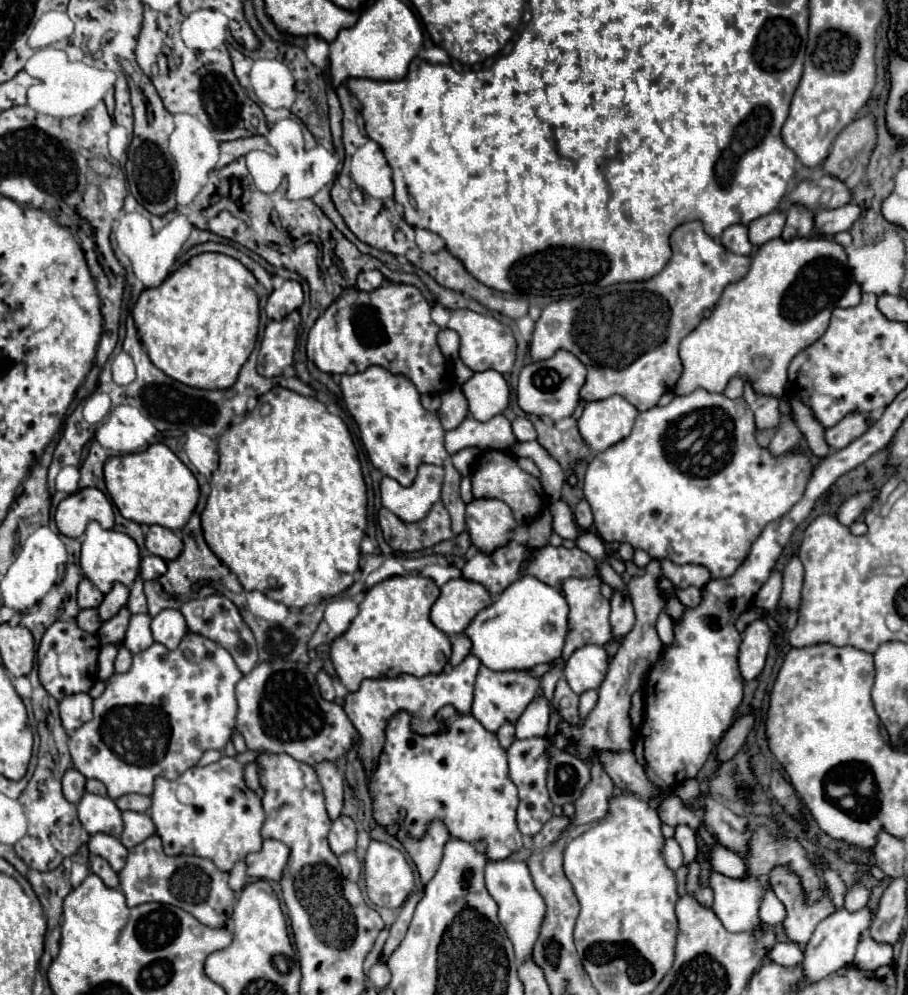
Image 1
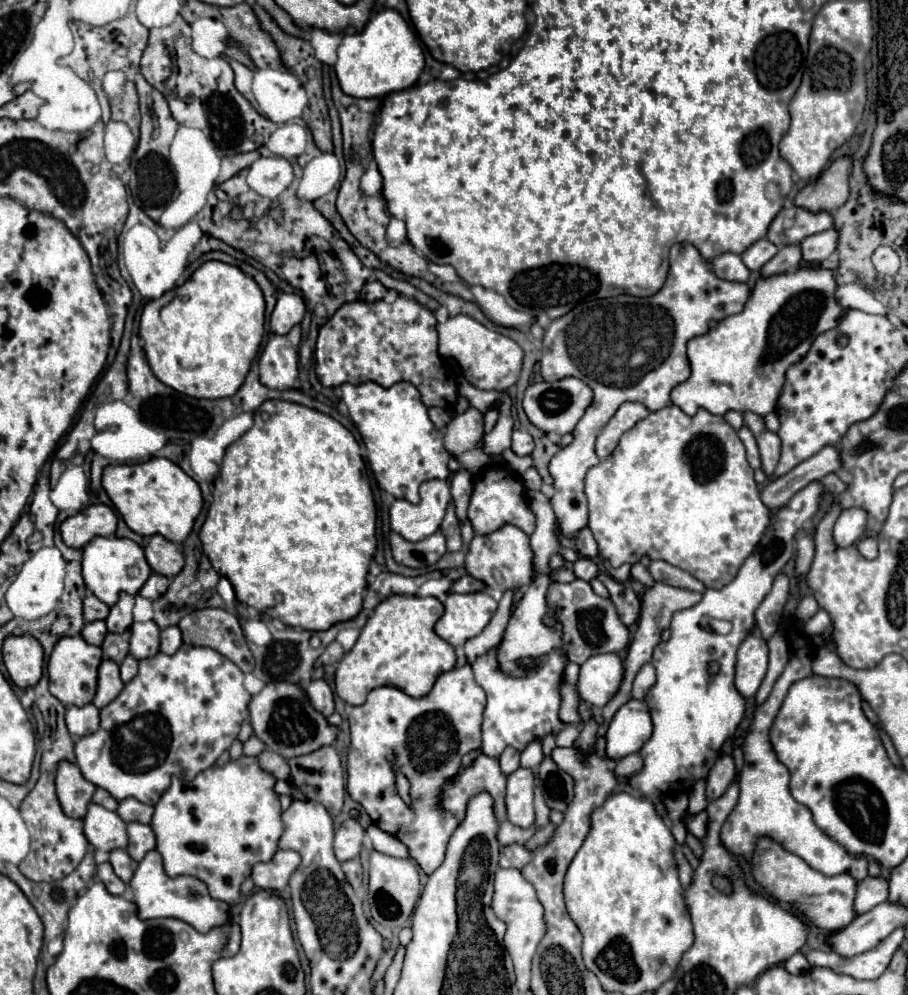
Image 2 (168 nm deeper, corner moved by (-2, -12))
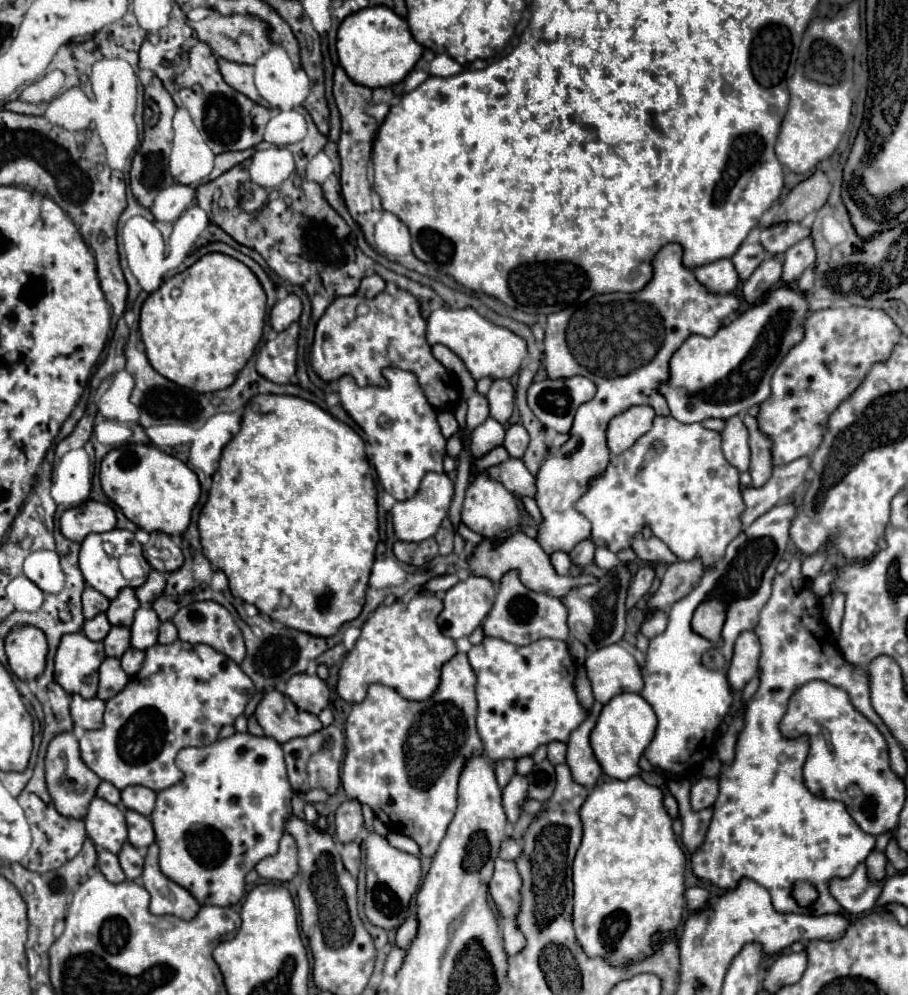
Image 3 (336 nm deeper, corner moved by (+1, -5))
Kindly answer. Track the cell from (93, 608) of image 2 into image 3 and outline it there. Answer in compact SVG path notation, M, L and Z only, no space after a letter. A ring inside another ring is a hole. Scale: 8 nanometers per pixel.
M87 587L83 591L83 615L85 619L93 619L97 613L107 611L109 607L109 599L103 597L99 591L95 591L93 587Z

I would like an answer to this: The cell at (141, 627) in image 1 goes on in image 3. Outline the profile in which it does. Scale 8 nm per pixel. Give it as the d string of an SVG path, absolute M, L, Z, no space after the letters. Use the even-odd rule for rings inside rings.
M137 609L135 621L131 625L131 647L133 649L149 649L157 643L159 635L159 617L153 609Z

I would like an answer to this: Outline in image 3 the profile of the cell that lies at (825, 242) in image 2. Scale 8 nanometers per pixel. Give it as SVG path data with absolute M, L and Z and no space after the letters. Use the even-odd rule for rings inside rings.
M805 237L805 241L799 241L797 245L789 247L789 253L783 255L783 281L795 283L801 273L811 267L817 259L817 251L813 247L813 239Z

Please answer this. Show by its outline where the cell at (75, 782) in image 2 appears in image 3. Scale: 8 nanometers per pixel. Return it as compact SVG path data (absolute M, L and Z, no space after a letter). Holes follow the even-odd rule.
M61 733L57 735L47 749L45 757L45 769L47 769L47 787L49 795L53 795L55 809L65 815L65 817L77 817L83 819L89 807L89 801L95 797L95 789L101 783L101 779L83 765L83 759L79 755L79 743L71 733ZM69 743L69 745L67 745ZM69 789L69 791L67 791Z

